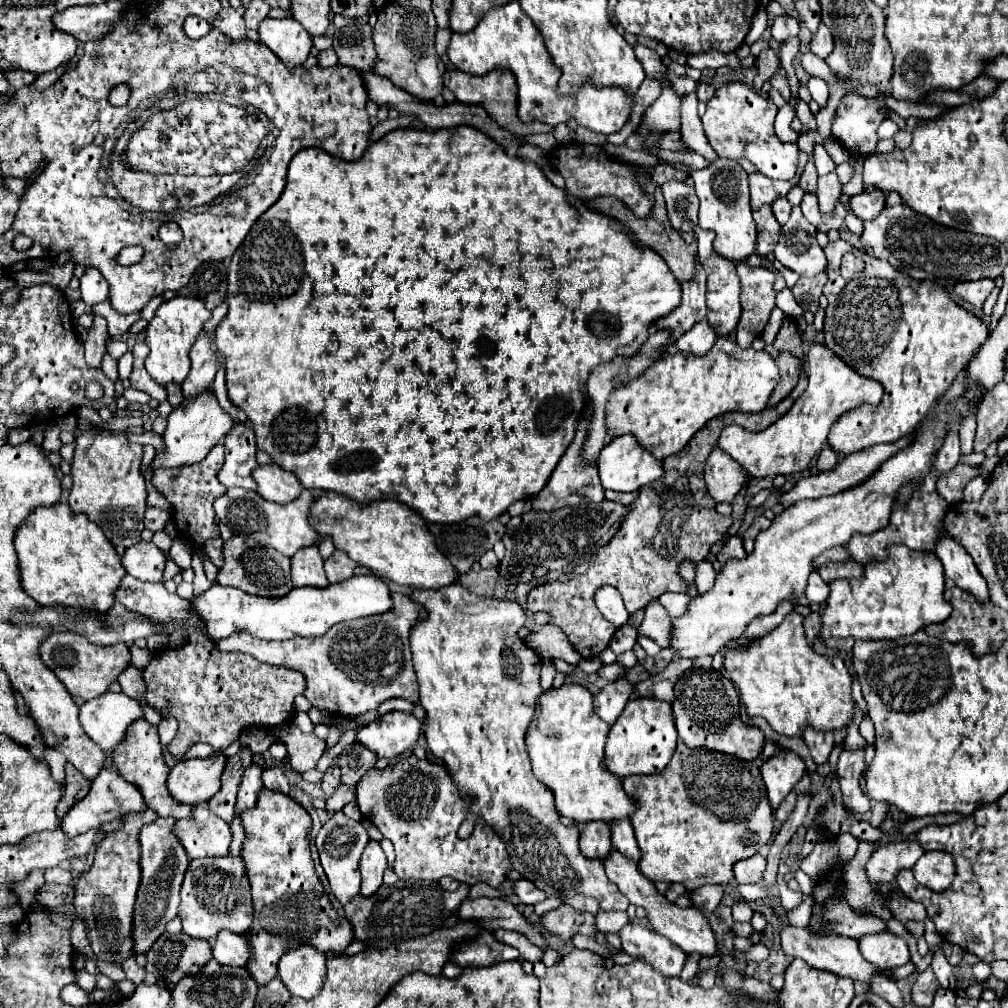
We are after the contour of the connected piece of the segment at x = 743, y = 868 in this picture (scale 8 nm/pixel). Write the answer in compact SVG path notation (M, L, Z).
M754 855L734 865L734 877L738 879L738 883L758 883L762 879L764 867L766 859L762 855Z

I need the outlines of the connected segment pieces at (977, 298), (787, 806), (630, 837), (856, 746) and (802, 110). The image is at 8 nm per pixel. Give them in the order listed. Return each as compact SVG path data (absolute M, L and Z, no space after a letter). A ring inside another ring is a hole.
M992 279L964 281L964 283L958 283L958 285L954 287L954 293L956 293L960 299L972 303L974 307L982 307L982 303L984 303L986 297L990 295L992 287L994 287L994 281L992 281Z
M792 789L788 795L786 795L786 799L780 803L780 807L774 811L774 815L776 815L776 819L778 821L786 821L786 817L792 813L792 809L794 809L794 805L796 805L796 791Z
M620 819L620 823L612 823L610 829L612 829L612 845L614 845L614 849L618 849L622 855L626 855L634 863L638 863L642 853L640 853L640 847L636 843L634 829L632 829L630 821Z
M857 704L854 707L854 717L846 728L845 737L845 750L864 750L866 746L866 740L859 733L859 724L862 720L862 712L859 710Z
M799 100L796 105L796 115L801 121L805 130L817 129L817 123L814 119L814 115L812 114L809 105L806 102Z

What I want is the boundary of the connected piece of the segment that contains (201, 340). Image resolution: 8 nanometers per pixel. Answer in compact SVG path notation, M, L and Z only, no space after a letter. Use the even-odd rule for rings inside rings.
M200 331L196 343L192 345L190 359L192 359L192 371L188 379L184 379L182 387L182 393L188 399L204 391L204 385L210 387L218 369L222 367L222 359L218 357L216 351L212 351L212 333Z

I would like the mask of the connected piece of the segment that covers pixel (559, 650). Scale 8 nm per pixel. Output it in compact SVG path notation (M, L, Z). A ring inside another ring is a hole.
M542 625L536 633L532 633L526 639L528 647L532 647L542 659L554 659L560 657L570 665L578 665L578 661L582 659L580 653L568 643L564 631L560 631L560 627L556 625Z

